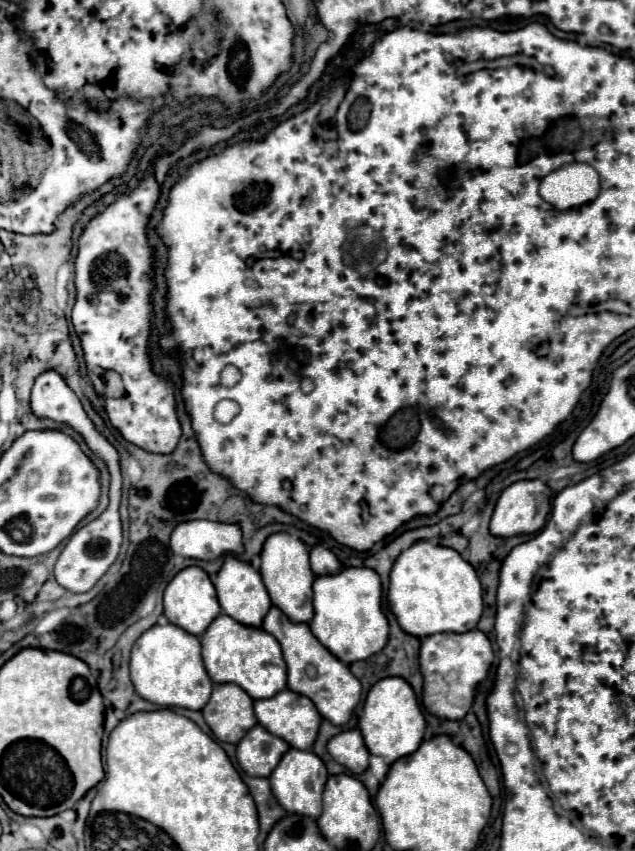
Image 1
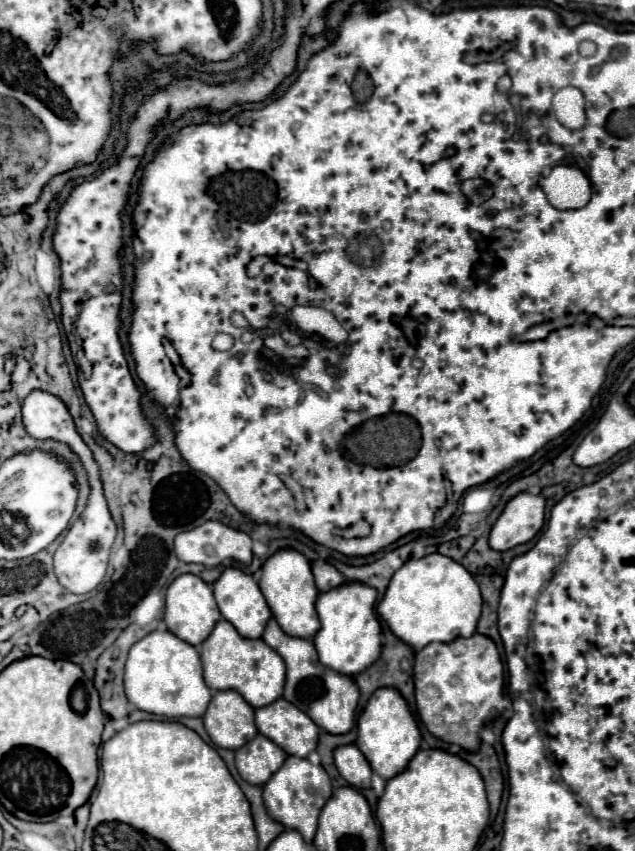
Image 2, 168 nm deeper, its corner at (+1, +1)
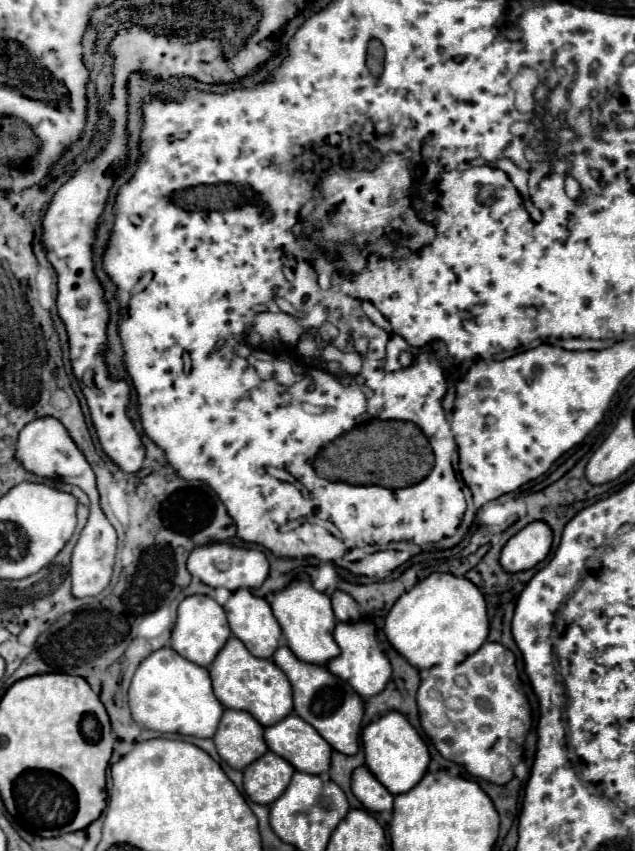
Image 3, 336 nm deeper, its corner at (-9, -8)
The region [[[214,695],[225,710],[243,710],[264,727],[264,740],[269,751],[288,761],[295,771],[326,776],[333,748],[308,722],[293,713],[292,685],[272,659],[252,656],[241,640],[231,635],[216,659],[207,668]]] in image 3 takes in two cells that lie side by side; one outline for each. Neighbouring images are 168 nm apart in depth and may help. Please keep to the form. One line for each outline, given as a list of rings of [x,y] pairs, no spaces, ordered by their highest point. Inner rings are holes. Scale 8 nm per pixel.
[[[231,635],[216,659],[207,668],[214,695],[225,710],[243,710],[252,715],[262,727],[270,727],[293,713],[292,685],[272,659],[252,656],[241,640]]]
[[[295,713],[285,716],[283,720],[270,727],[265,727],[263,736],[269,751],[288,761],[295,771],[321,776],[329,773],[333,748],[318,734],[316,729]]]

